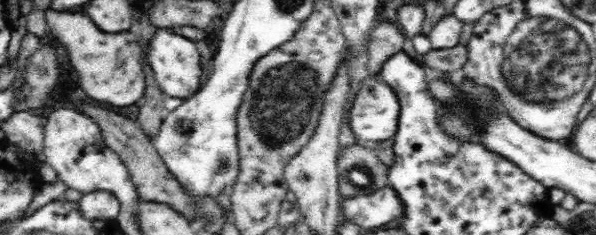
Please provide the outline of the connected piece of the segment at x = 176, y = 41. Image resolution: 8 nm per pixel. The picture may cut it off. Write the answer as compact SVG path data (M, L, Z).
M159 30L159 38L155 38L155 46L151 46L151 68L155 72L157 84L167 96L175 98L193 97L199 90L201 78L201 56L195 45L196 38L189 38L184 32Z

